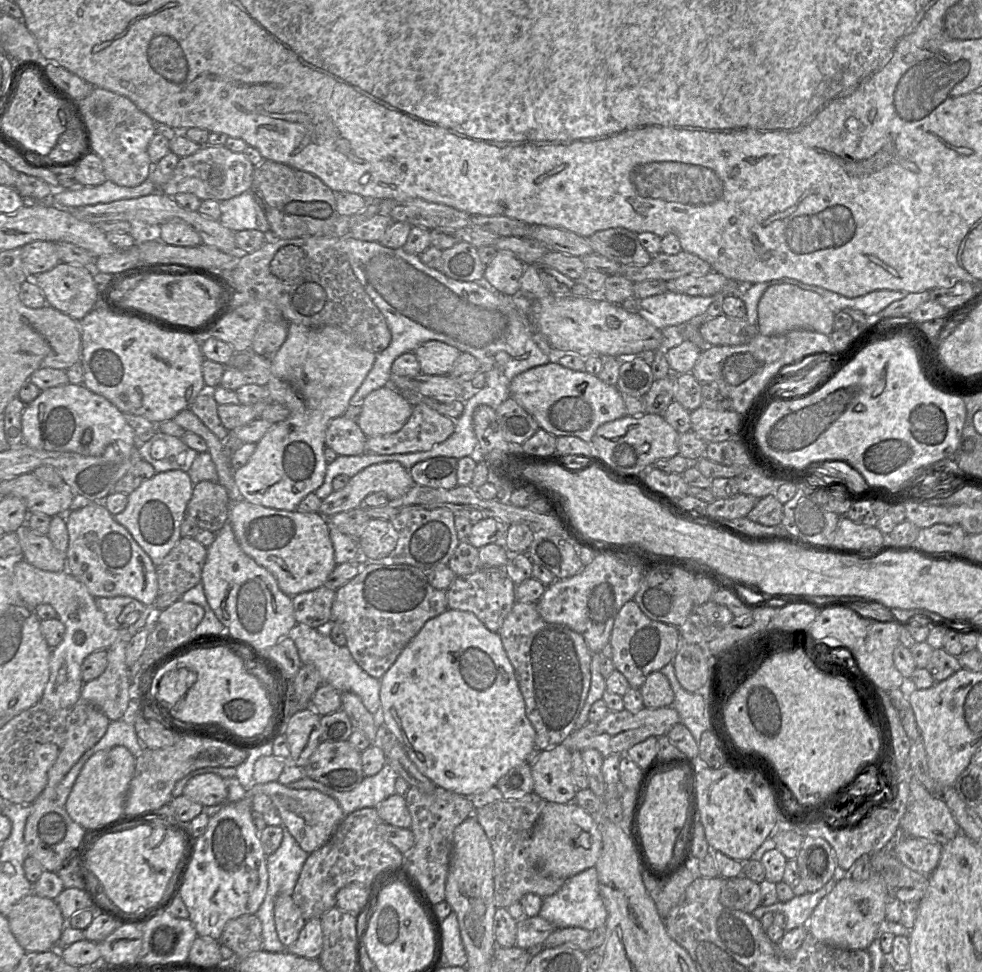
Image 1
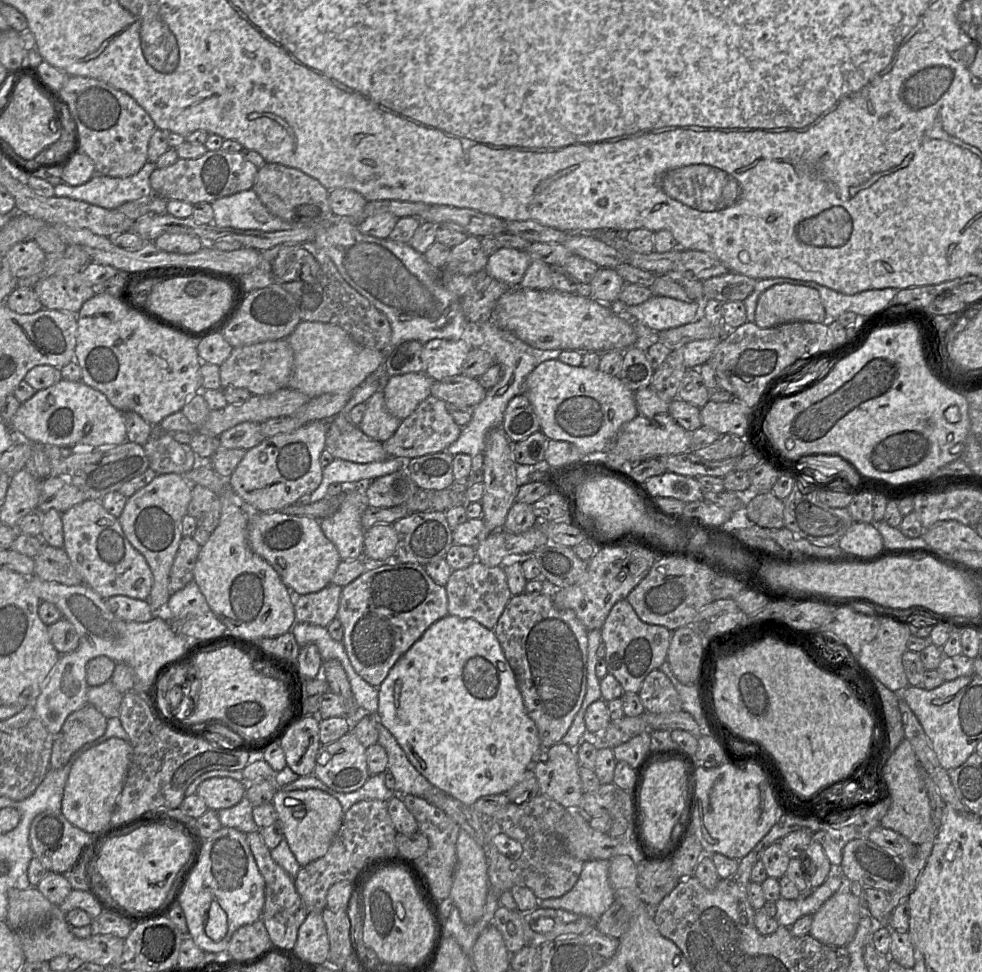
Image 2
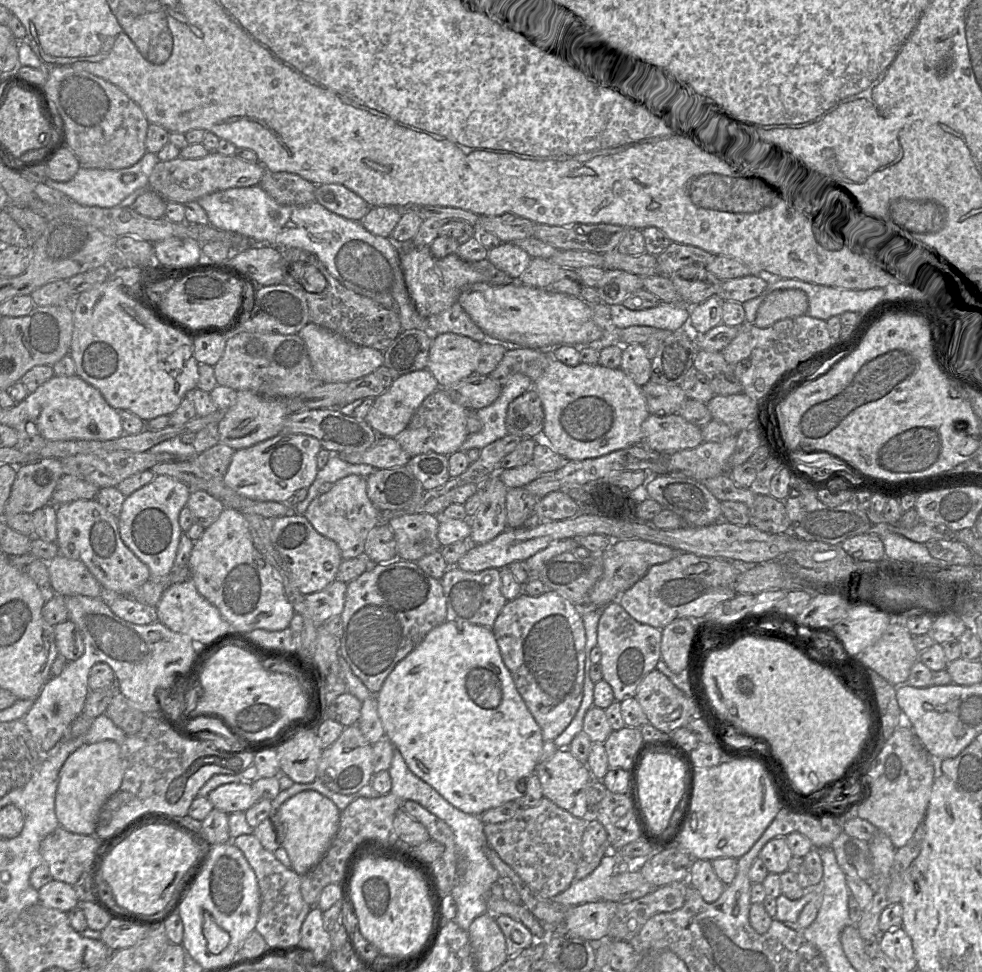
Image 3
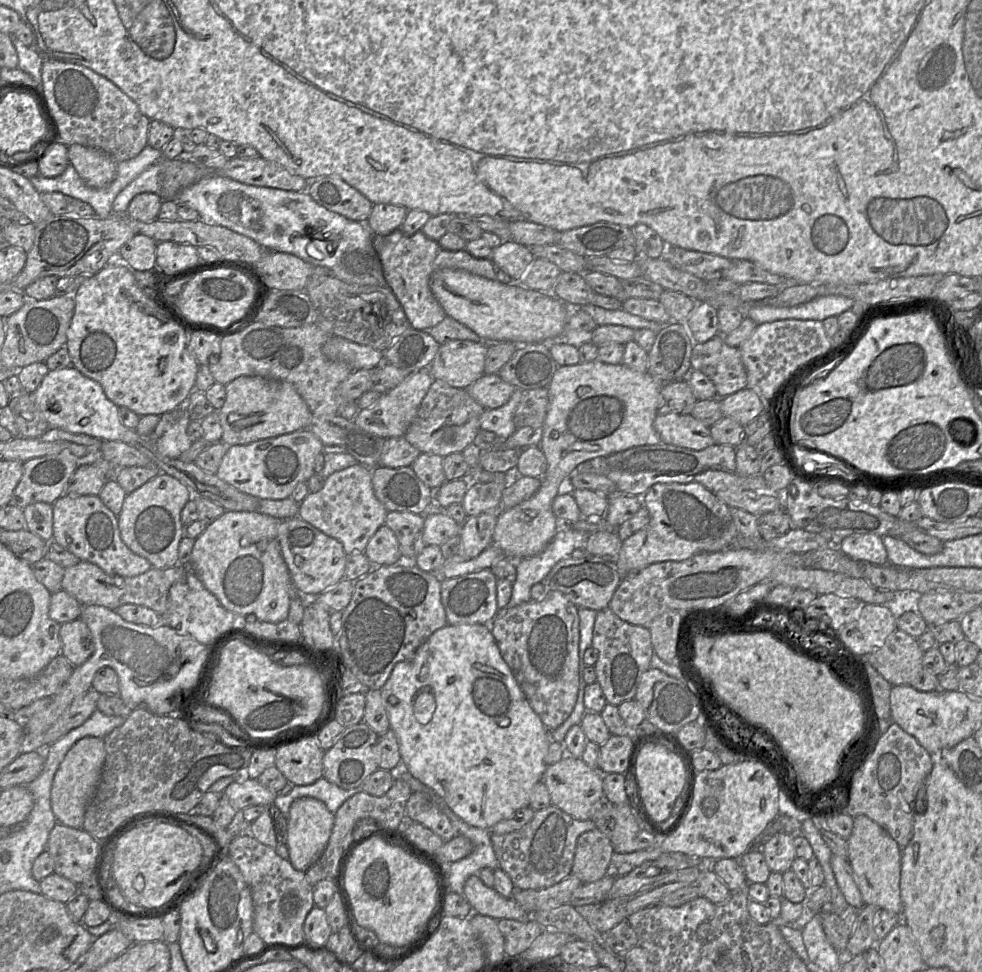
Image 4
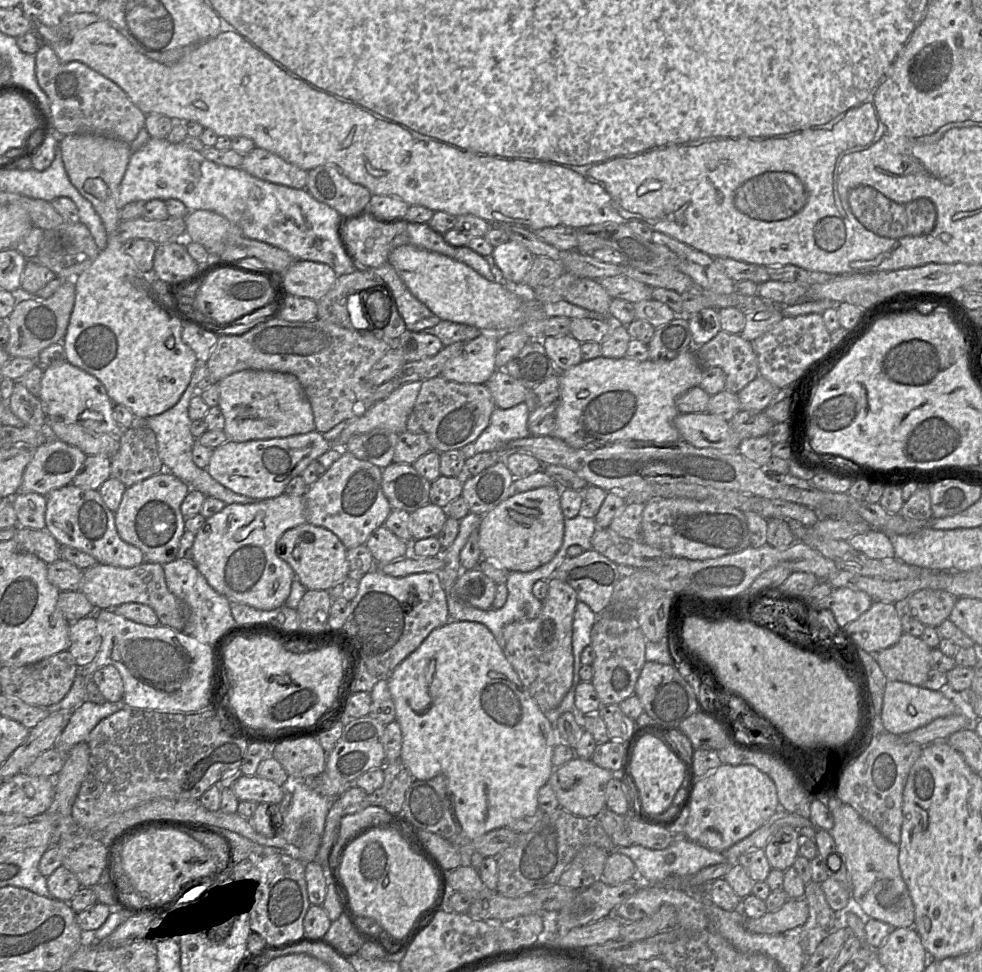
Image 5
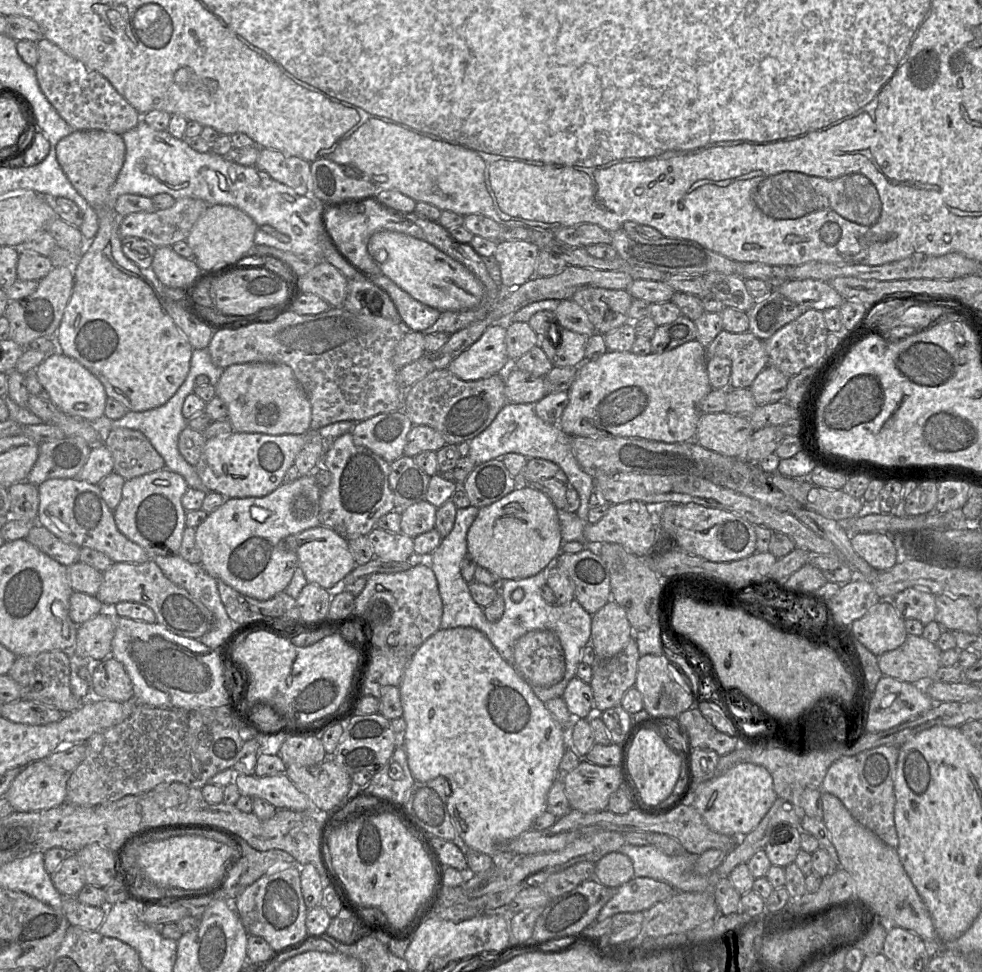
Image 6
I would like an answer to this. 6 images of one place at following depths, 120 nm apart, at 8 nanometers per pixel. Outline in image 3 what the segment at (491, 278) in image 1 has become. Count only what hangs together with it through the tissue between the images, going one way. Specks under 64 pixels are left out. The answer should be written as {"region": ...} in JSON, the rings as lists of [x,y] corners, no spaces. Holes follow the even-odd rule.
{"region":[[[502,242],[489,250],[487,259],[514,280],[519,280],[532,257],[515,243]]]}

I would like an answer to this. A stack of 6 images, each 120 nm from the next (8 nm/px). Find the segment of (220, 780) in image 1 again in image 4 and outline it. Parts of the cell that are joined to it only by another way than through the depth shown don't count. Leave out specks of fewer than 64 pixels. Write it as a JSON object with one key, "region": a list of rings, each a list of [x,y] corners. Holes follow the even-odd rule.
{"region":[[[251,778],[244,783],[231,783],[222,793],[236,812],[249,806],[270,805],[277,794],[261,785],[257,779]]]}

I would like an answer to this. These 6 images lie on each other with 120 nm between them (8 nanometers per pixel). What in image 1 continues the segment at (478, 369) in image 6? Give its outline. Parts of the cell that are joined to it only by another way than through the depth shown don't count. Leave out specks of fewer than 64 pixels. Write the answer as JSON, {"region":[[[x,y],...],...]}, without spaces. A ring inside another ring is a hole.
{"region":[[[432,340],[419,345],[414,351],[422,374],[449,375],[461,352],[444,342]]]}

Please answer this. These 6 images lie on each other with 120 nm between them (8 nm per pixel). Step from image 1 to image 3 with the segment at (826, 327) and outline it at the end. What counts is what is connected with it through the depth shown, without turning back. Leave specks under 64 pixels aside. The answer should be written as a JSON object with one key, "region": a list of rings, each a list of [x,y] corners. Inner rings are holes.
{"region":[[[776,290],[759,306],[754,325],[764,329],[783,319],[805,315],[808,306],[807,294],[802,290]]]}

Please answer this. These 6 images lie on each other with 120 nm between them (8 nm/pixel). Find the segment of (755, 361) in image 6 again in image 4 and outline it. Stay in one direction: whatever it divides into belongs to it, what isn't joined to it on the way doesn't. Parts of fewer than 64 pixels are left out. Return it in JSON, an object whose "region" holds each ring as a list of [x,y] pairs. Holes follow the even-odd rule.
{"region":[[[720,333],[694,346],[691,367],[712,380],[718,398],[736,393],[748,385],[747,372],[739,348],[726,344]]]}

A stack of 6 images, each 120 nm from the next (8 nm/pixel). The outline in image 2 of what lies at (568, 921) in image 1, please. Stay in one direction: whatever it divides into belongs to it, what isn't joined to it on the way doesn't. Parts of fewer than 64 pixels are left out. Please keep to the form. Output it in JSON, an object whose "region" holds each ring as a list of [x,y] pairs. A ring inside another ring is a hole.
{"region":[[[610,860],[584,862],[574,886],[558,898],[539,900],[539,907],[566,910],[598,920],[614,903],[615,893],[609,880]]]}

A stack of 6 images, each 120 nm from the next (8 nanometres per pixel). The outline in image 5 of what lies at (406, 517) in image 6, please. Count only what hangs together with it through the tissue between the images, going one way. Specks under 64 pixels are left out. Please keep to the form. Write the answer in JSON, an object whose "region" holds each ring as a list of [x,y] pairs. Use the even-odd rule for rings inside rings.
{"region":[[[428,503],[409,515],[409,530],[413,540],[437,536],[448,516],[440,506]]]}

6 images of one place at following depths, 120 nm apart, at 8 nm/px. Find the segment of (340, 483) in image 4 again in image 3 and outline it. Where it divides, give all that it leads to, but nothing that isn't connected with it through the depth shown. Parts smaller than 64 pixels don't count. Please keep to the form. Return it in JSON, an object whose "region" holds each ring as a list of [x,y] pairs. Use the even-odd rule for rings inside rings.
{"region":[[[348,475],[333,483],[328,492],[314,498],[303,516],[319,534],[337,544],[343,560],[363,556],[369,535],[382,522],[382,513],[367,495],[366,478],[358,475]]]}

